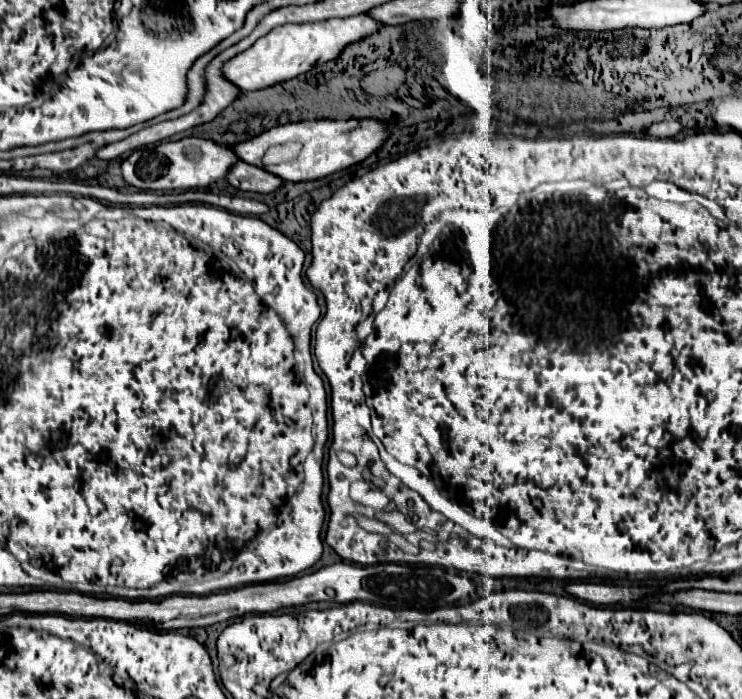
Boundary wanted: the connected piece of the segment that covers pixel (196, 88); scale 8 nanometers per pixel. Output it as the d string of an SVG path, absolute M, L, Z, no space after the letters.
M198 60L198 62L192 66L192 72L188 72L188 86L190 86L190 88L188 88L188 100L186 100L186 104L180 106L180 108L176 108L176 110L172 110L172 112L166 112L164 116L158 116L156 122L160 122L160 120L174 120L174 118L178 118L178 116L184 116L184 114L196 110L196 108L202 104L204 94L206 94L206 82L204 82L206 76L204 76L204 70L206 70L208 64L210 64L210 62Z

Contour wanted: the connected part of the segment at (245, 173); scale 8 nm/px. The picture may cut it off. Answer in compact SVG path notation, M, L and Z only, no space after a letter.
M246 162L236 164L236 168L232 168L232 170L234 172L230 172L226 180L240 190L268 194L268 192L276 192L278 188L282 188L286 184L284 178L280 178L276 174L272 176L272 172L252 166L252 164L246 164Z

